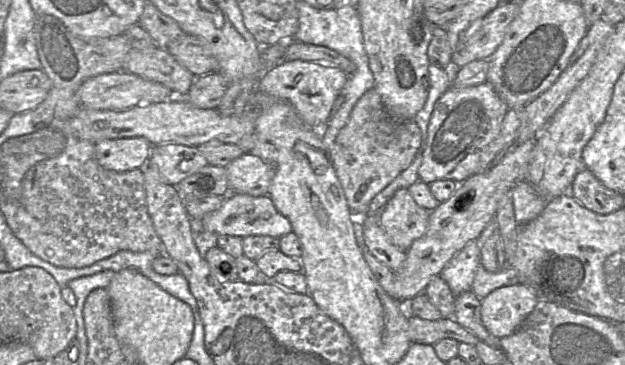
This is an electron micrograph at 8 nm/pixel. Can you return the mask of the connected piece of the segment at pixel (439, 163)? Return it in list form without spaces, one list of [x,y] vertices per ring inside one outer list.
[[[487,82],[466,87],[450,87],[435,103],[428,128],[426,148],[418,170],[419,180],[430,185],[436,180],[464,182],[474,175],[480,153],[499,134],[509,107]]]

